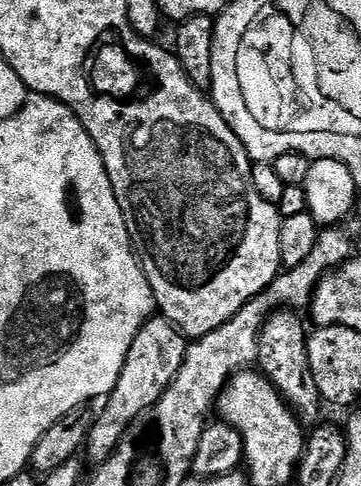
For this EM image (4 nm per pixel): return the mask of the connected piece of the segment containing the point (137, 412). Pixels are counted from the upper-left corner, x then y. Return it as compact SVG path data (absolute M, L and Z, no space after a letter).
M153 316L144 323L143 328L134 336L134 344L130 344L130 352L126 352L126 364L122 364L122 372L118 376L118 384L103 399L104 406L95 415L88 433L86 454L93 458L93 463L105 462L118 448L122 436L130 428L138 416L142 416L170 388L174 376L178 376L178 368L182 368L182 360L186 356L190 342L181 334L180 329L163 316Z

